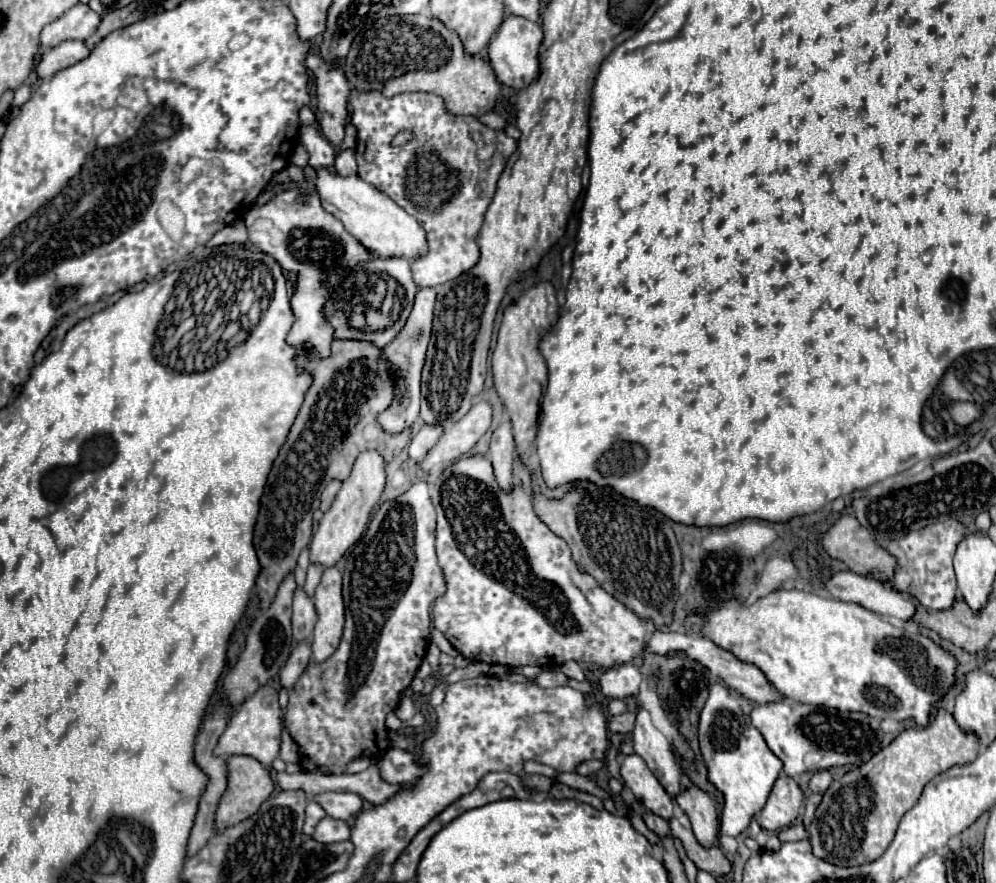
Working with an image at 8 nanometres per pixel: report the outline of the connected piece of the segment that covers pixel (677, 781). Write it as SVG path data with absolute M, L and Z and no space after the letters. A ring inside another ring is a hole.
M637 705L633 747L635 747L635 753L645 759L645 763L655 773L655 777L665 787L665 791L671 797L675 797L681 789L681 769L675 763L675 757L671 753L671 743L653 725L649 711L645 711L641 705Z

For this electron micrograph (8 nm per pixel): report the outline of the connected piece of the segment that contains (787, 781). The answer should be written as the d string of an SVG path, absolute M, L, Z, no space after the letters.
M779 777L773 785L773 791L761 809L761 813L755 817L759 827L767 831L779 831L783 827L789 827L801 809L803 793L799 785L791 777Z

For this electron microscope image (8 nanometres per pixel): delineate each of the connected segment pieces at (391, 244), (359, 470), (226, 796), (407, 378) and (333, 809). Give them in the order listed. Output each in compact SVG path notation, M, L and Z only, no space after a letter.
M317 171L317 191L323 207L335 217L339 217L345 229L351 235L355 235L375 257L379 259L405 257L407 261L415 261L427 255L429 251L427 233L415 221L415 217L399 209L389 197L383 197L383 193L367 185L357 175L343 179L343 177L331 177L329 171Z
M363 451L357 457L355 467L353 467L351 475L343 481L343 487L337 493L331 509L319 521L319 527L317 527L311 547L309 547L311 561L321 563L323 567L331 567L347 553L349 547L353 547L361 539L361 535L365 533L365 529L371 521L373 511L379 505L381 493L385 489L385 477L387 477L385 467L387 467L387 463L379 451Z
M231 755L227 757L227 769L229 769L229 783L217 807L217 817L215 817L217 831L223 831L227 829L227 825L235 825L251 817L251 813L255 813L255 809L259 809L259 805L273 793L273 781L269 769L263 767L261 761L247 755Z
M433 287L419 289L419 291L417 291L417 297L415 297L413 311L411 311L411 317L409 317L405 329L395 337L393 343L389 343L389 345L383 349L385 357L389 359L389 363L391 363L393 369L399 373L399 383L401 383L401 387L397 389L397 397L395 397L391 409L387 409L387 413L383 413L383 417L381 417L381 425L383 425L387 431L401 431L403 427L413 425L413 421L419 417L421 373L423 369L423 359L426 357L426 351L431 339L435 303L436 293Z
M321 793L321 795L315 795L313 799L325 809L329 817L341 819L341 821L349 821L363 807L363 799L355 793Z

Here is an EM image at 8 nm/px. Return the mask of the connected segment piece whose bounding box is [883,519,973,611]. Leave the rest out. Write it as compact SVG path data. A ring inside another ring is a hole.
M949 519L943 523L929 525L921 531L911 531L903 535L901 539L895 539L885 545L887 553L891 553L897 559L897 567L891 579L883 579L883 583L889 583L897 591L905 591L911 595L917 595L917 601L933 611L947 611L953 607L957 599L957 585L955 585L955 573L953 573L953 555L967 535L971 535L973 529L965 523L959 523L957 519Z

